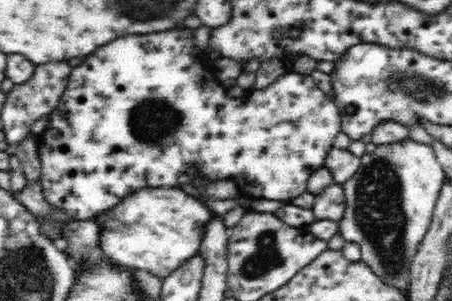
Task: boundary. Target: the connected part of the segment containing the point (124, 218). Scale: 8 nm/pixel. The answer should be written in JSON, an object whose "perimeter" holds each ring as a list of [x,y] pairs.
{"perimeter":[[[144,187],[128,193],[112,210],[101,212],[94,217],[99,224],[99,246],[103,256],[112,264],[124,267],[134,267],[148,271],[163,279],[173,270],[176,270],[184,261],[199,254],[200,243],[203,237],[205,224],[216,215],[192,195],[179,188]]]}

